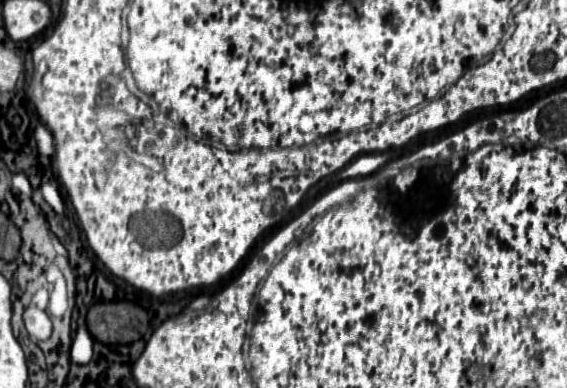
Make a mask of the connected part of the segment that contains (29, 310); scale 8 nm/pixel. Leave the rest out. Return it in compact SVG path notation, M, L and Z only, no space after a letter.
M36 305L26 307L26 311L24 311L24 325L26 325L26 331L28 331L32 341L44 341L52 333L50 317L46 315L46 311L38 309Z

